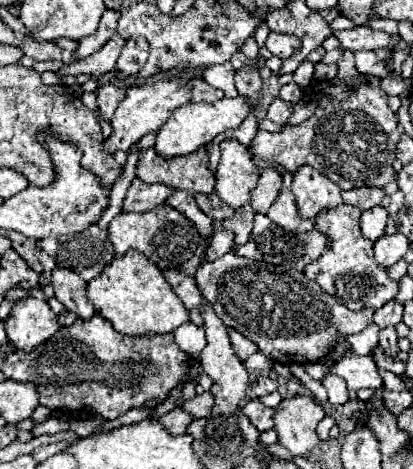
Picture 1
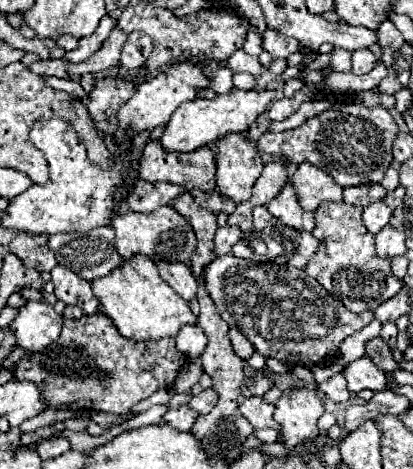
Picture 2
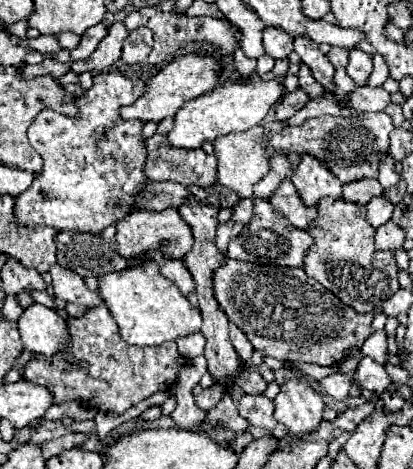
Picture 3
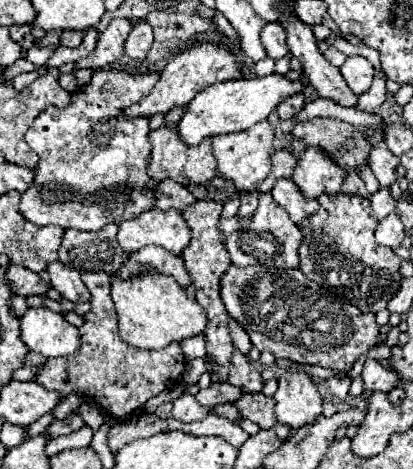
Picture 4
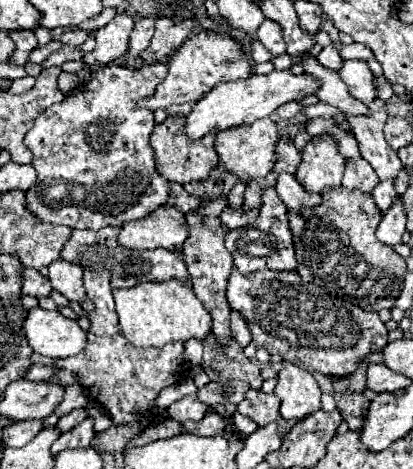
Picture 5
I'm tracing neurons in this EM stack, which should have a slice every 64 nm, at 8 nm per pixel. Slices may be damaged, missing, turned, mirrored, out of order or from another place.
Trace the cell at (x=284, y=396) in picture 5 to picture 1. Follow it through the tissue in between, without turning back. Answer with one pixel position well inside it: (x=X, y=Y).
(x=296, y=420)

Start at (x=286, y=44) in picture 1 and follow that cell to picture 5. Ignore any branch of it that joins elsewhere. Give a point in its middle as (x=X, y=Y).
(x=269, y=34)

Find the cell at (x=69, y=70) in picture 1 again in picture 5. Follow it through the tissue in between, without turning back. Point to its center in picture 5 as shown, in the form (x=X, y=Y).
(x=112, y=43)

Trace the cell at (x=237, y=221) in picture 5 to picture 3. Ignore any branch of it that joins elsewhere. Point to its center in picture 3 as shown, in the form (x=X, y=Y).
(x=227, y=232)

